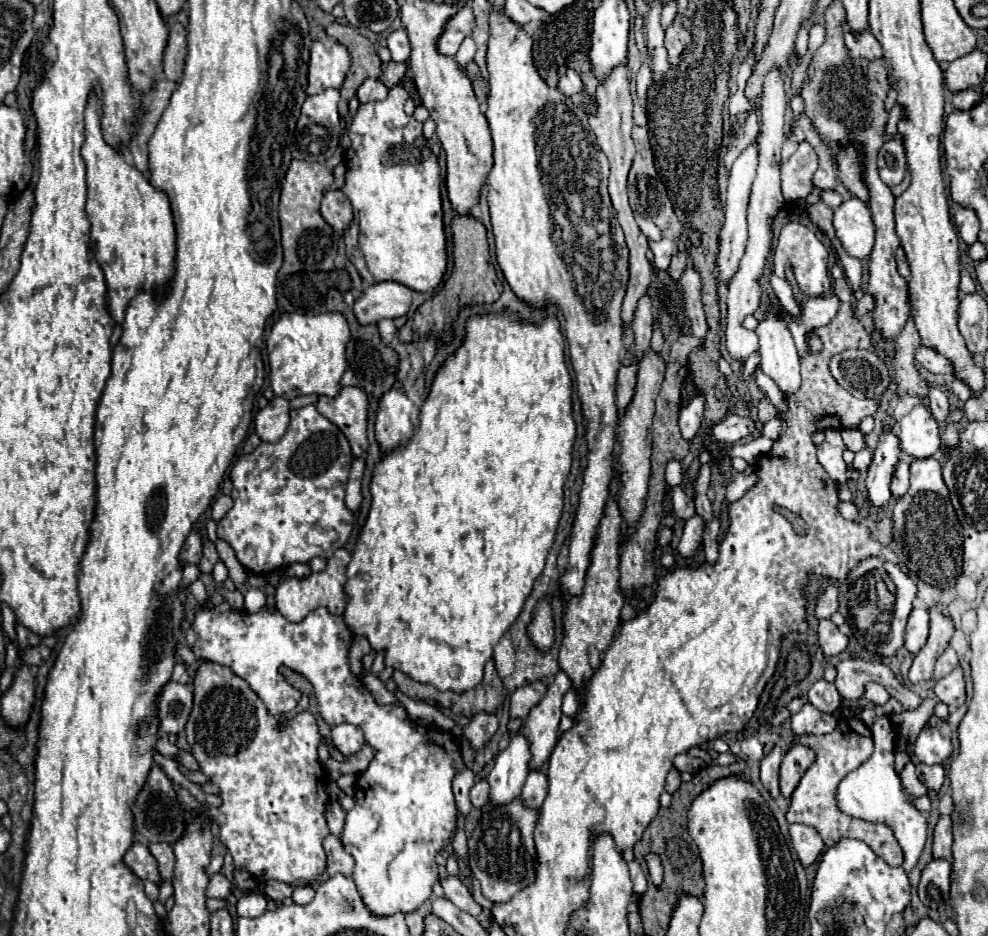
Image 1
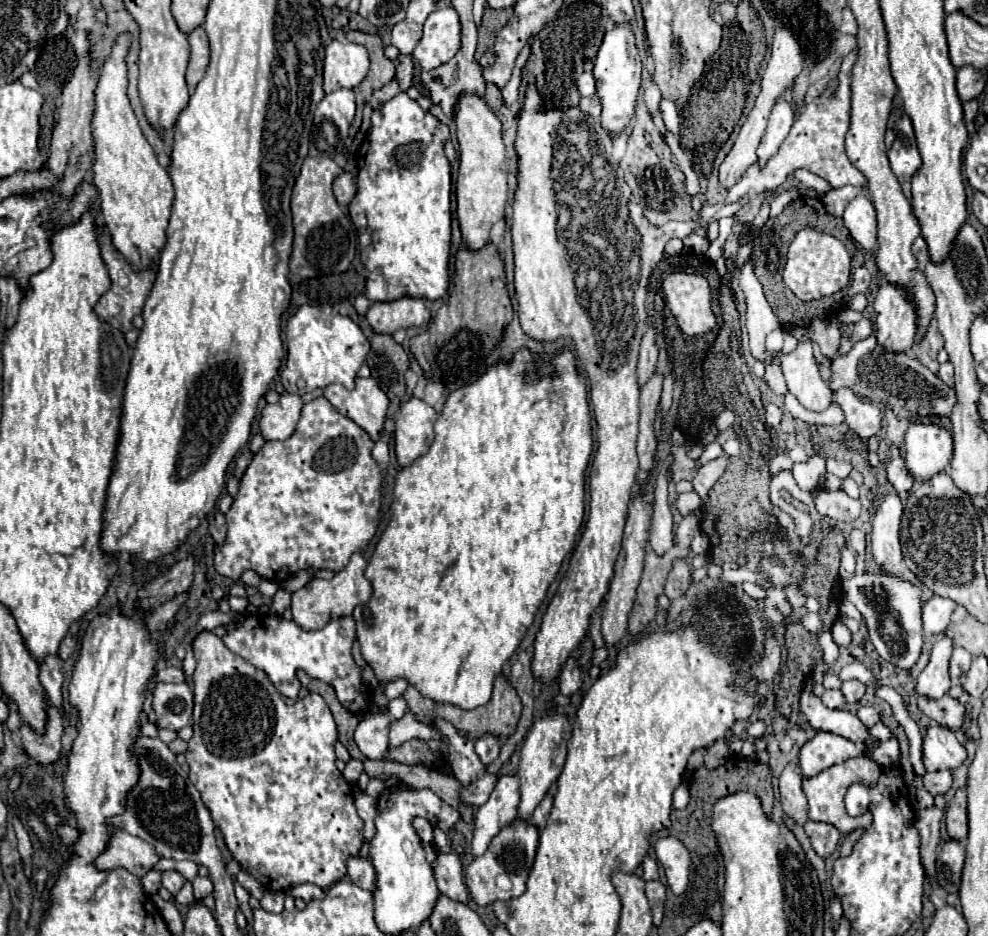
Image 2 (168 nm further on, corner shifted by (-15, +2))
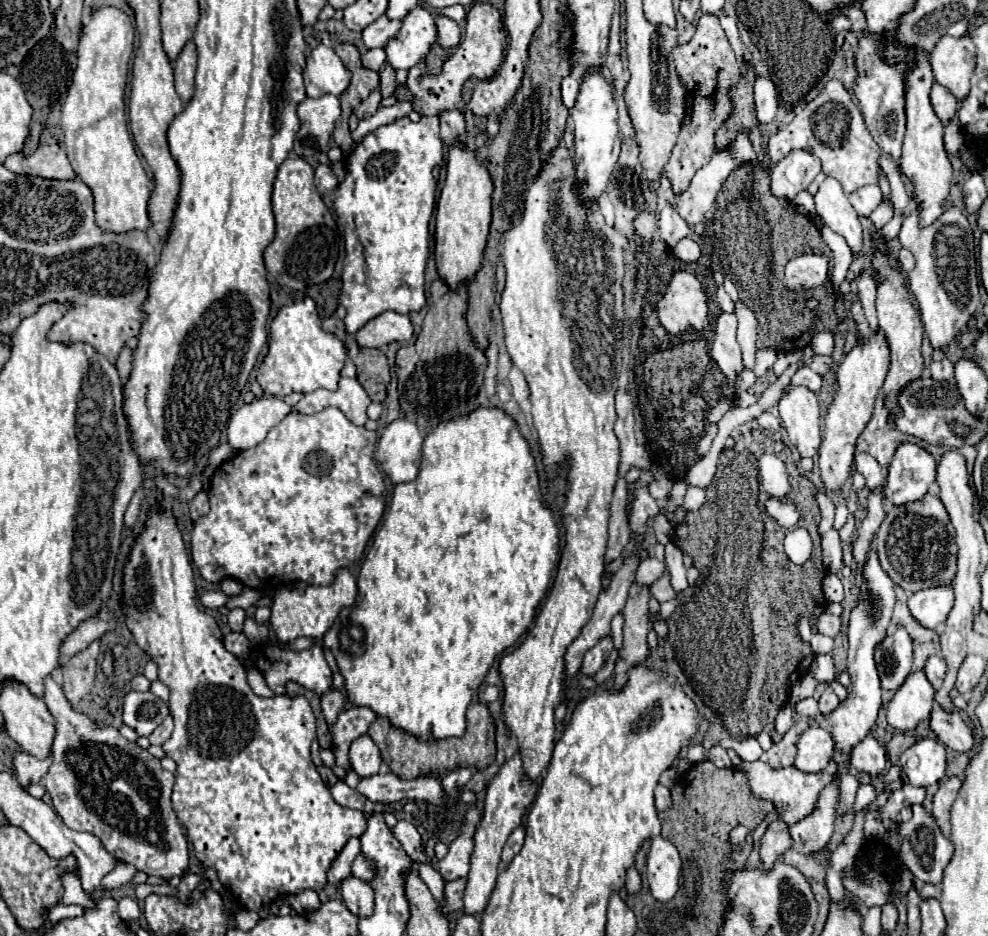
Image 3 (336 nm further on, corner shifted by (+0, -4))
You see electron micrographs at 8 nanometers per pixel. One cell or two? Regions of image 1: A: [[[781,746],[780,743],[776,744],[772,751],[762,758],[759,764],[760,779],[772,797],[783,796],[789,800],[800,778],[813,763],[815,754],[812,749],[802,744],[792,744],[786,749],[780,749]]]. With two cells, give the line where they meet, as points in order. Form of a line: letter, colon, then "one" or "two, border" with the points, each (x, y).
A: two, border (785, 749), (781, 758), (778, 775), (778, 788), (781, 795)

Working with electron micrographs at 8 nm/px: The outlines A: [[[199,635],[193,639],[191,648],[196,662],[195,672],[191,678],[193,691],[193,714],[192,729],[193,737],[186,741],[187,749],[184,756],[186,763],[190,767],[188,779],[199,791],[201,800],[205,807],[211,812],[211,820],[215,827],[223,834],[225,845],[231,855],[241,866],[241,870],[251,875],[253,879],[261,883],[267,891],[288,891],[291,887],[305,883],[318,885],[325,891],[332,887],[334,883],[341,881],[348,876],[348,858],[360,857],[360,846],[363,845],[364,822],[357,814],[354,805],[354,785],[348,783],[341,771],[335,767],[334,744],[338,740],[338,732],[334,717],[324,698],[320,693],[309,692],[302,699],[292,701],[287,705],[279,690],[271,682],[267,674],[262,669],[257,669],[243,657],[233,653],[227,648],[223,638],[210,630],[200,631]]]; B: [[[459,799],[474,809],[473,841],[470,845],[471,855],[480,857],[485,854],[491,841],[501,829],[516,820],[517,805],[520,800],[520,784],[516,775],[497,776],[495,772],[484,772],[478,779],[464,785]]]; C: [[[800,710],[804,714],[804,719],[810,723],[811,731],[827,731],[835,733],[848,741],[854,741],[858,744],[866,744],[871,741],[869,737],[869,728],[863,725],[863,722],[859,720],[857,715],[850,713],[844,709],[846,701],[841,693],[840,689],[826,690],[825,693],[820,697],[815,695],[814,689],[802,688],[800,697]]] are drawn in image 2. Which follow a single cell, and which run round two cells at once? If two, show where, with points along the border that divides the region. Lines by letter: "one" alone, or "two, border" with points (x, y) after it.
A: one
B: two, border (498, 776), (487, 800), (474, 809)
C: two, border (820, 698), (829, 708), (843, 708)

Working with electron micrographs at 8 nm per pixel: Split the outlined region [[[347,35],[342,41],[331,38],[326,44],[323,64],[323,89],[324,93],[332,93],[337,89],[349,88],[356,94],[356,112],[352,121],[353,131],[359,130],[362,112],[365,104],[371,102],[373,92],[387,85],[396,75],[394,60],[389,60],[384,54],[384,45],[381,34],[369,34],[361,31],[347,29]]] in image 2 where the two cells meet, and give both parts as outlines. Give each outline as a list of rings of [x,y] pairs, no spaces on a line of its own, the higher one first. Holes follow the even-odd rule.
[[[347,29],[344,35],[349,42],[363,45],[367,49],[370,59],[370,68],[363,82],[354,90],[356,94],[356,112],[352,121],[353,131],[359,130],[362,120],[362,112],[365,104],[371,102],[373,92],[387,85],[396,75],[394,60],[389,60],[384,54],[384,45],[381,34],[369,34],[361,31]]]
[[[331,38],[326,44],[322,85],[325,94],[342,88],[355,90],[370,68],[367,49],[345,38],[341,39],[335,41],[335,38]]]

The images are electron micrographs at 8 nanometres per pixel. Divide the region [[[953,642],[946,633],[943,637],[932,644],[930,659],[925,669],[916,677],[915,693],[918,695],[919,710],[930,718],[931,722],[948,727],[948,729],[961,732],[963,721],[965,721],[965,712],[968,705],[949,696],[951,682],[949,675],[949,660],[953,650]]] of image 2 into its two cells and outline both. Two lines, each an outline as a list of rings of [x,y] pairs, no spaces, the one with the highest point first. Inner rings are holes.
[[[946,633],[932,644],[928,665],[916,677],[916,695],[937,700],[948,693],[951,686],[949,660],[953,648],[953,642]]]
[[[948,694],[939,699],[927,699],[918,696],[919,710],[930,718],[931,722],[948,727],[948,729],[961,732],[965,712],[968,705]]]

